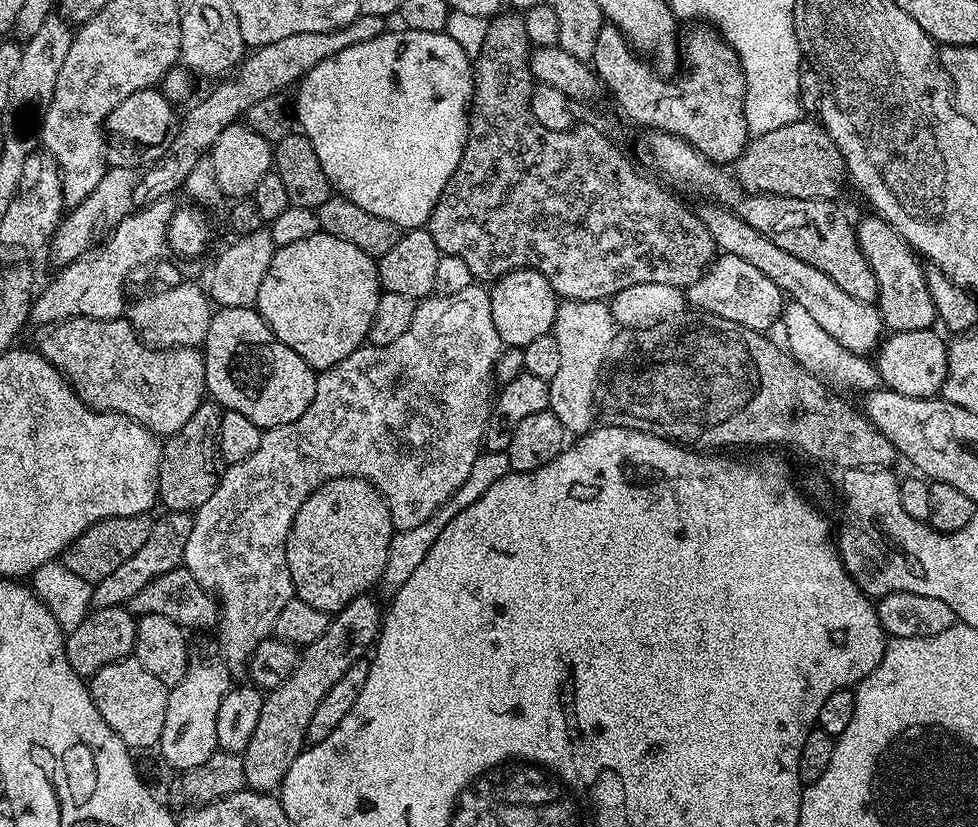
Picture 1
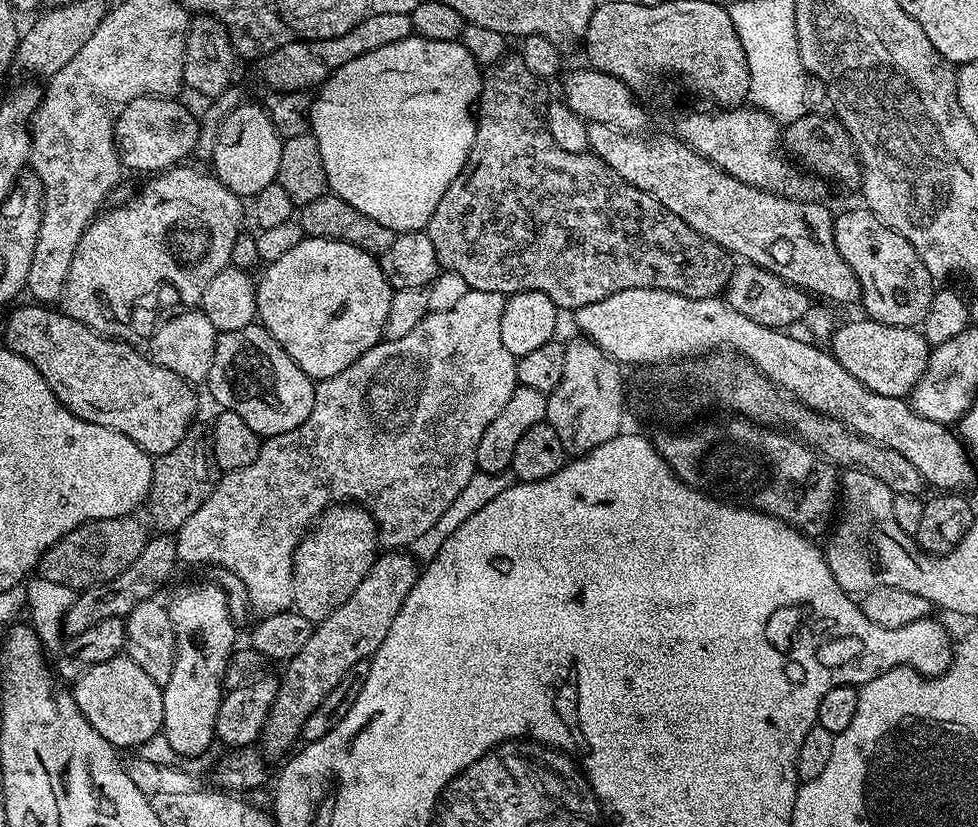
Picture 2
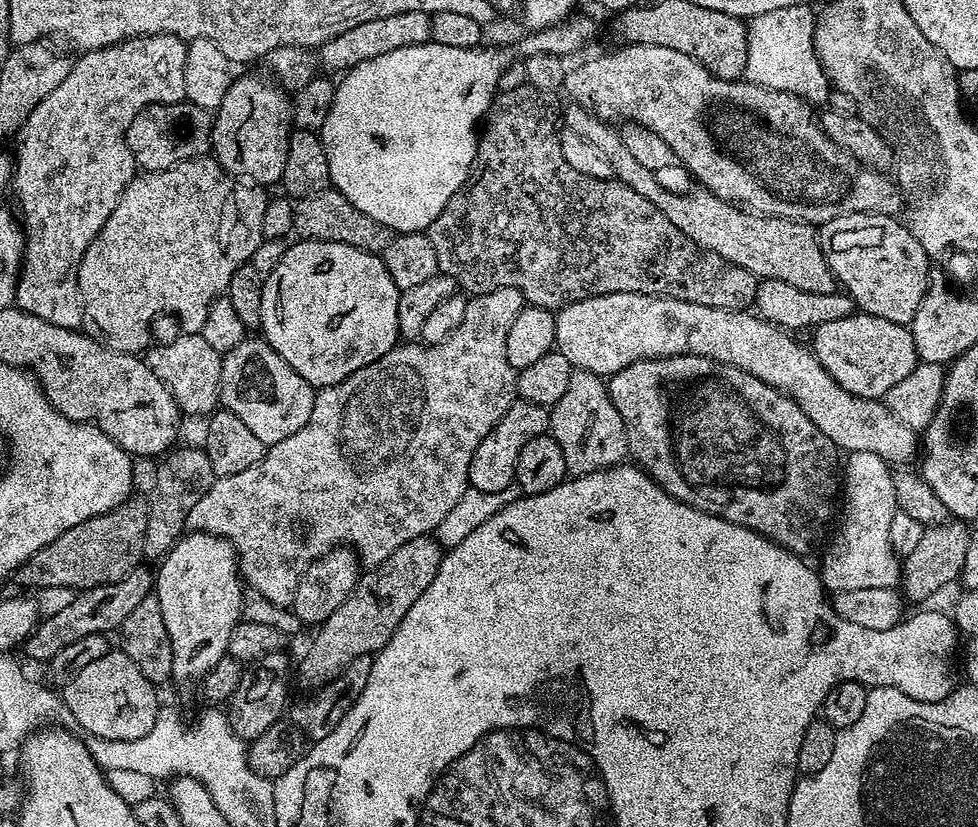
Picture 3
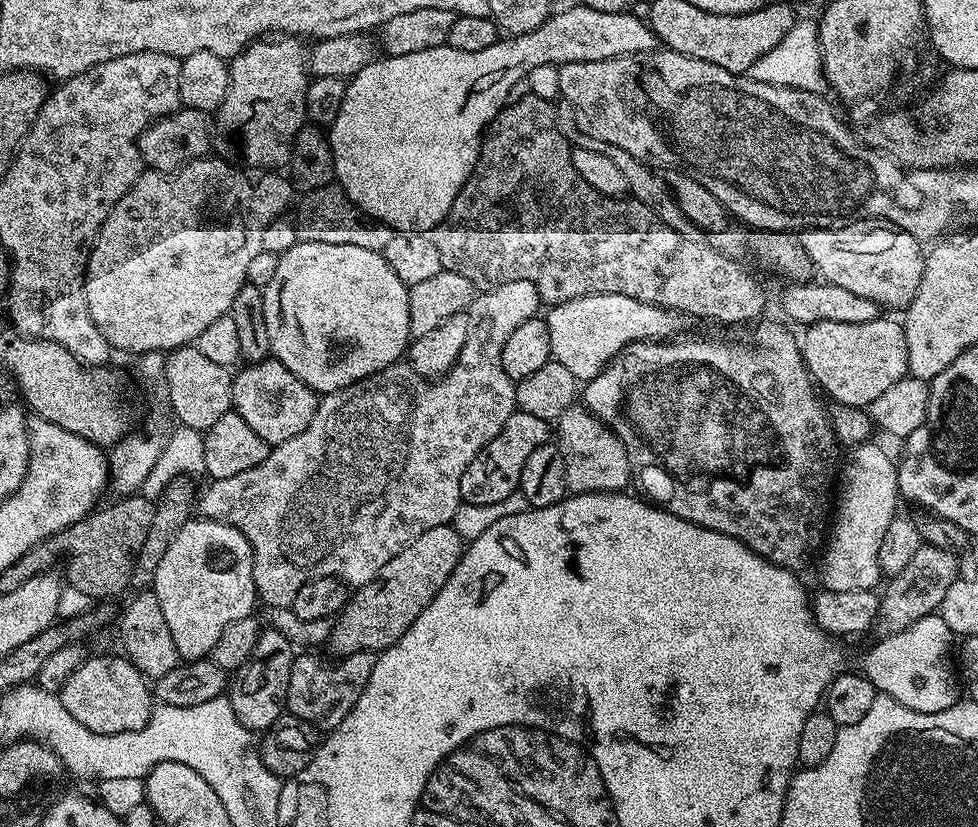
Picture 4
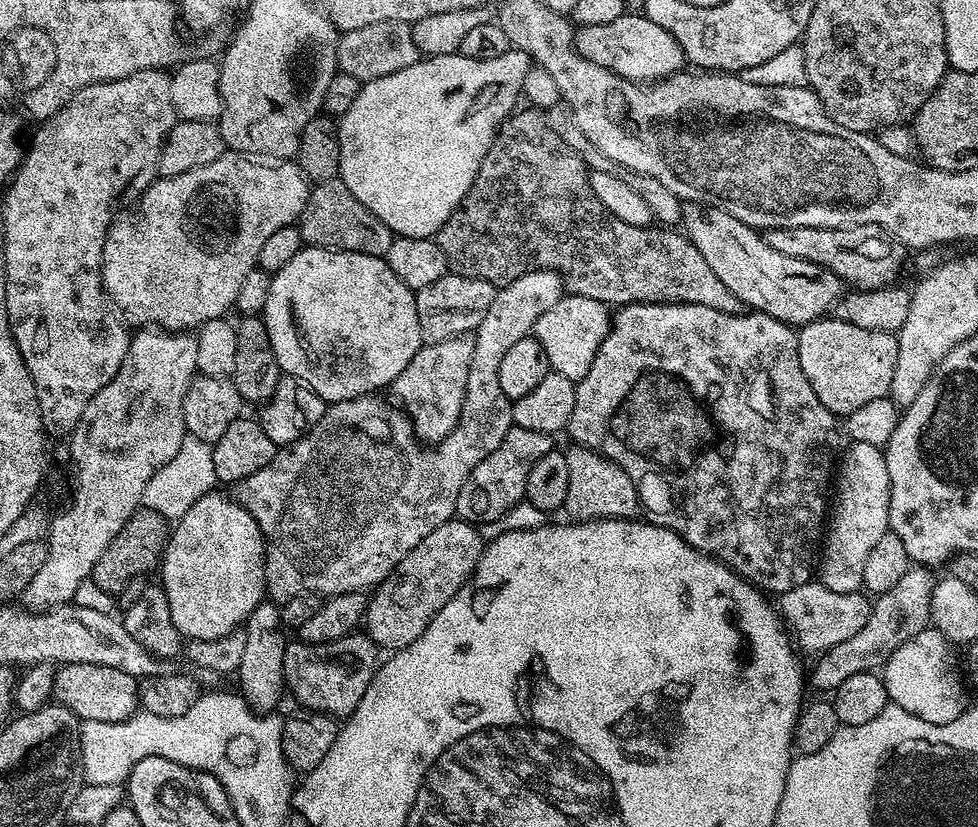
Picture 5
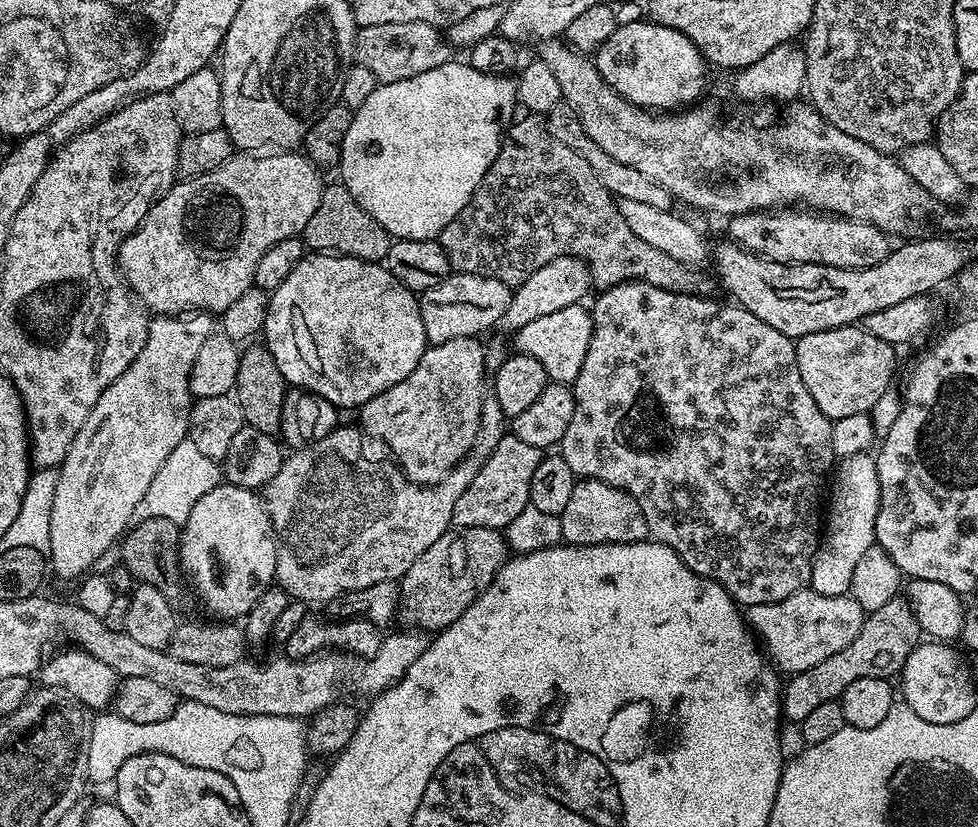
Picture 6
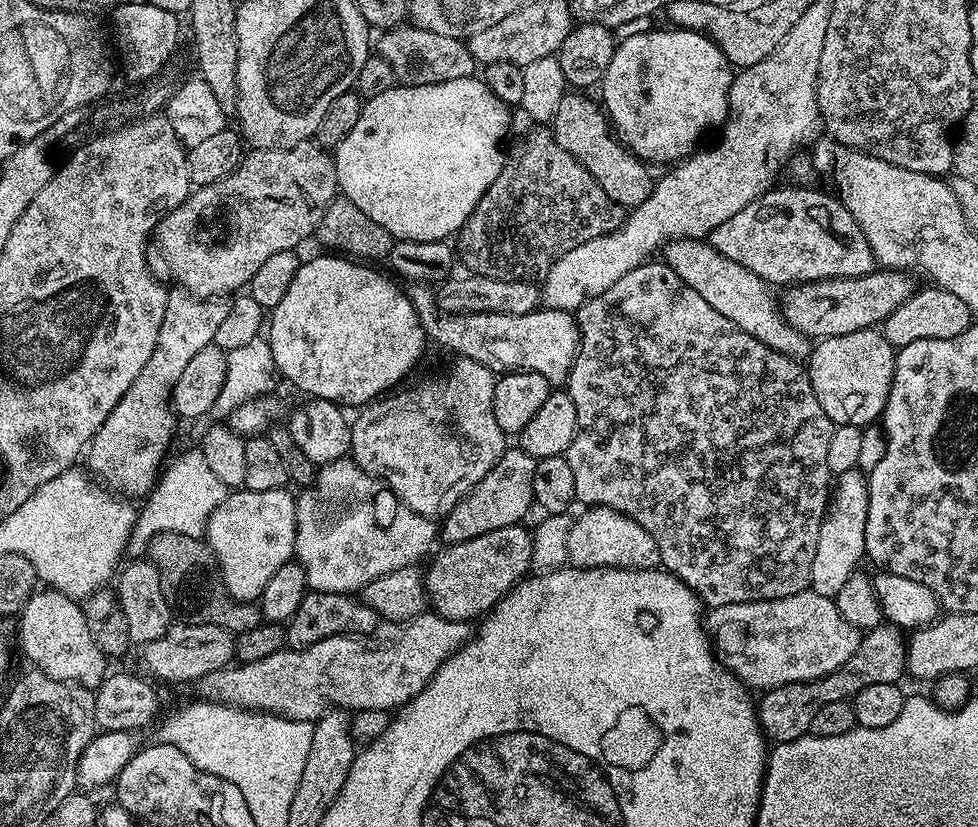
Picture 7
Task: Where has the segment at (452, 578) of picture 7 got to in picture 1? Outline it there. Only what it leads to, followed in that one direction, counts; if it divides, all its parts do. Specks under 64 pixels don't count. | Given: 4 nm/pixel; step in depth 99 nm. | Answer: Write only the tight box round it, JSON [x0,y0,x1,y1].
[242,594,382,793]

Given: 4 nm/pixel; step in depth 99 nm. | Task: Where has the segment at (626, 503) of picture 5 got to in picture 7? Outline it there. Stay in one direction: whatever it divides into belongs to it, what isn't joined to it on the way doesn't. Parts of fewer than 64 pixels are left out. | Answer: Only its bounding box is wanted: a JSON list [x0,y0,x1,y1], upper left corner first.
[566,506,660,570]

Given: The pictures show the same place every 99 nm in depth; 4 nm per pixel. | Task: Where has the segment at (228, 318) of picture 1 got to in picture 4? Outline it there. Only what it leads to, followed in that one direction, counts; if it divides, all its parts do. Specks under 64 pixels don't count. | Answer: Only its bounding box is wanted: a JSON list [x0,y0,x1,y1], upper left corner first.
[232,358,318,446]

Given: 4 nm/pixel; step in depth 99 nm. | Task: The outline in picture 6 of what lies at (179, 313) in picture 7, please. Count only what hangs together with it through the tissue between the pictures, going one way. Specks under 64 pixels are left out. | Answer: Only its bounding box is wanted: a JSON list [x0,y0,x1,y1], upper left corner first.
[46,314,214,581]

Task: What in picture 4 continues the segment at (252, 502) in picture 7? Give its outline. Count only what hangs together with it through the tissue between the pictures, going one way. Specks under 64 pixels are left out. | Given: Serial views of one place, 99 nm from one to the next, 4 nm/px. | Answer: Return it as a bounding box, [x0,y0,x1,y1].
[150,518,257,661]

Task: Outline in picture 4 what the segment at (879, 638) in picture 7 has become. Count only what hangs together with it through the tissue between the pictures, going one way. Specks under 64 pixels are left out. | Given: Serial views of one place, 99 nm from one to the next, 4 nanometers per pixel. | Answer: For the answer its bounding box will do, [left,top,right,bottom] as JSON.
[878,543,961,634]

